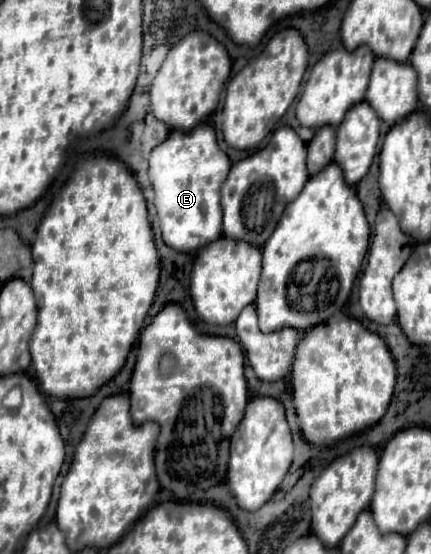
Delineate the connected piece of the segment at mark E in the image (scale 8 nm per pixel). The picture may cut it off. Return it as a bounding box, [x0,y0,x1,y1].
[149,122,229,252]

